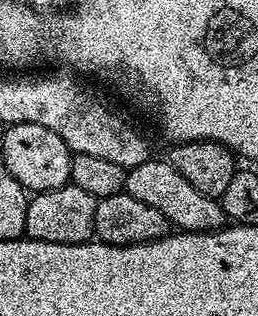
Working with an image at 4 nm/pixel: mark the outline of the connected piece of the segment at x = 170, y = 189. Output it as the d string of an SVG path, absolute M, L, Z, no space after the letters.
M151 156L144 164L136 164L126 170L124 192L132 196L132 200L152 204L152 208L164 212L167 223L179 231L221 230L227 221L219 199L196 192L196 188L192 188L192 184L188 184L188 180L184 180L184 176L176 172L176 168L172 168L170 161L162 159L161 162L158 156Z

